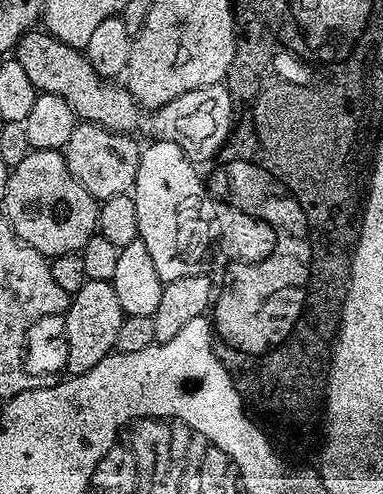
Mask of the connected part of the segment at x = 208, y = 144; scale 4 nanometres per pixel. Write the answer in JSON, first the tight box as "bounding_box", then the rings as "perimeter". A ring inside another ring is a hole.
{"bounding_box":[150,83,236,165],"perimeter":[[[217,83],[192,93],[180,93],[168,105],[153,108],[150,127],[154,130],[155,140],[163,139],[180,145],[180,149],[195,164],[202,165],[205,159],[213,160],[230,138],[232,124],[236,119],[236,105],[230,99],[229,86]]]}

